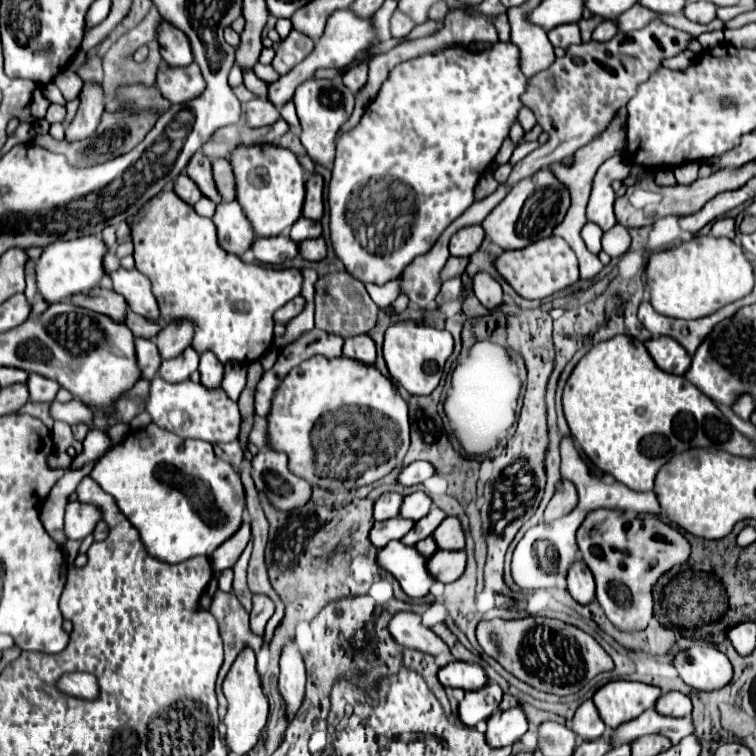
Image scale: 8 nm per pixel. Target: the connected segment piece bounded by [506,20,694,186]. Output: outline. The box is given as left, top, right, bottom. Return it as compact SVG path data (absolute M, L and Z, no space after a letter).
M652 20L648 28L616 34L606 42L590 40L572 44L562 58L556 58L544 72L538 72L528 80L528 92L524 92L522 104L534 112L538 124L550 138L512 168L506 184L514 186L540 168L574 156L578 148L592 142L612 122L612 116L636 96L640 82L662 68L664 58L684 52L692 40L694 36L676 32L676 28L668 28L662 20Z

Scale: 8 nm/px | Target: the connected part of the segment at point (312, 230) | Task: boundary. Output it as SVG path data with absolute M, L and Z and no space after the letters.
M300 218L296 220L296 224L292 224L290 228L290 238L298 244L302 240L308 240L308 238L318 238L322 234L322 226L320 222L314 222L314 220L308 220L308 218Z

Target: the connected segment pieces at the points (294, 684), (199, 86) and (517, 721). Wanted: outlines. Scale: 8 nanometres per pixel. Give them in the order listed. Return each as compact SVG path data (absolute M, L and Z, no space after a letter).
M288 642L280 656L280 678L278 678L278 690L286 702L288 720L298 712L304 700L304 684L306 684L304 662L294 642Z
M192 62L188 68L170 68L160 66L156 74L156 88L172 104L188 102L204 90L204 78L200 68Z
M520 708L512 710L496 710L488 720L486 720L486 742L492 748L500 746L510 746L522 738L522 734L528 730L526 716Z

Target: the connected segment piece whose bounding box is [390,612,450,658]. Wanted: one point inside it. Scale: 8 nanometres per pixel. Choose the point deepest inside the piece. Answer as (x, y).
(406, 627)

